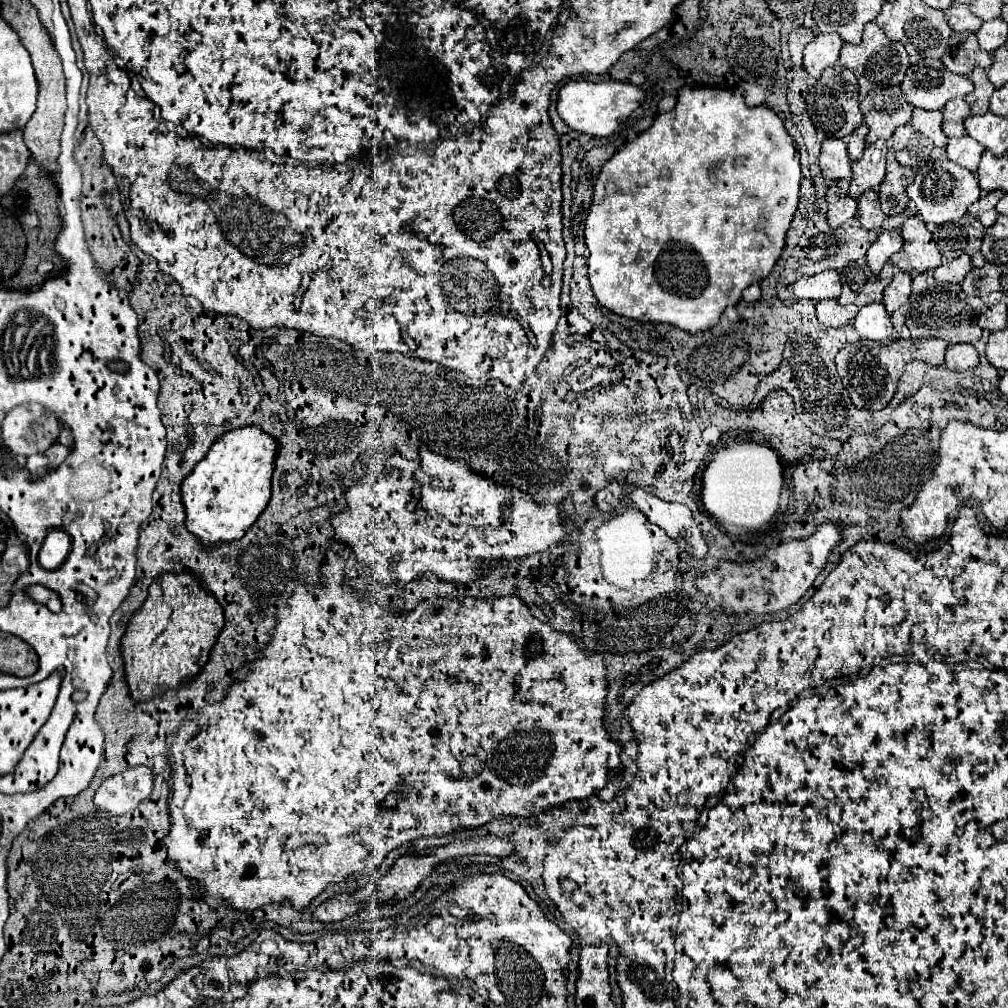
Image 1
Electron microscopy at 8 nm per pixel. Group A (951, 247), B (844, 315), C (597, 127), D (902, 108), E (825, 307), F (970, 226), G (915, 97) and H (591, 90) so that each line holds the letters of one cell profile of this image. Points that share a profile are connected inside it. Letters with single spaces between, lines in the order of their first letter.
A F
B E
C H
D
G

